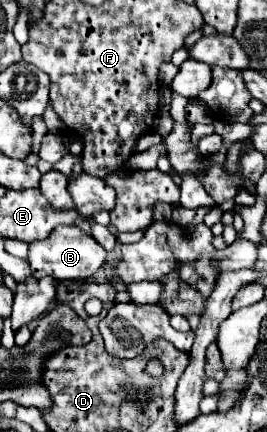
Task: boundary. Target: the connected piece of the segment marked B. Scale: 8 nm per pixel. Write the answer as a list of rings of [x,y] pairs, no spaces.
[[[57,226],[49,238],[29,244],[27,262],[35,278],[51,276],[55,280],[85,280],[91,278],[107,262],[107,250],[77,226]]]

